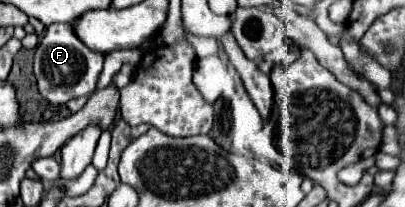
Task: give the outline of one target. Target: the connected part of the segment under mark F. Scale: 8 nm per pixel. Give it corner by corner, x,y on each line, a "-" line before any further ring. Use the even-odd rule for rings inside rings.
53,23
45,29
45,35
41,37
39,45
35,47
35,59
33,59
33,73
37,81
37,89
51,105
65,105
67,101
91,95
96,89
96,84
104,63
104,55
89,51
73,33
71,23
-
75,71
85,71
80,79
73,84
73,77
81,75
-
71,83
71,85
63,84

